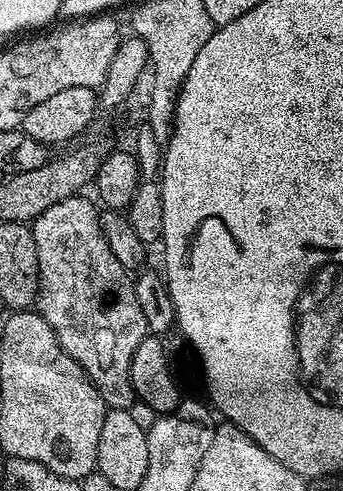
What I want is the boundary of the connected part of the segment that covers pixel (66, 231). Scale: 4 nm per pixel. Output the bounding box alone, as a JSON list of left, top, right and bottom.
[32,195,140,409]

